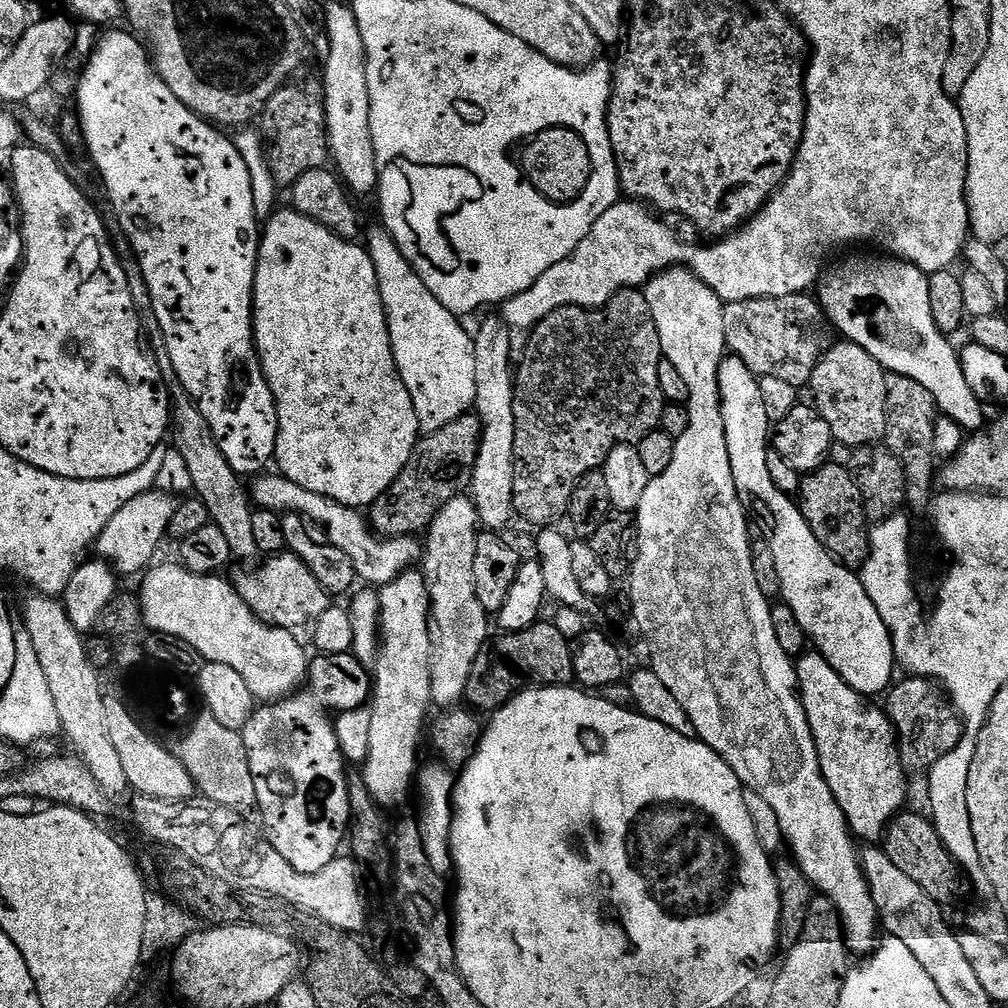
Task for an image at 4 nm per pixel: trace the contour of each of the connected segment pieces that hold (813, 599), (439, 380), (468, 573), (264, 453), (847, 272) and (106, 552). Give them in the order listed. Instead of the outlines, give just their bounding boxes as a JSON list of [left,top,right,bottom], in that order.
[[718,354,898,698],[366,227,476,433],[422,495,490,710],[74,30,278,478],[818,256,986,434],[95,490,177,577]]

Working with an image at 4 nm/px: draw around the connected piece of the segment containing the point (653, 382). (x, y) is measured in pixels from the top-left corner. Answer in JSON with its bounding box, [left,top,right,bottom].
[514,288,666,530]

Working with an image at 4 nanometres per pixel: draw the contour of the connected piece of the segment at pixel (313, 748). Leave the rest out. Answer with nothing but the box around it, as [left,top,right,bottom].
[242,654,373,876]

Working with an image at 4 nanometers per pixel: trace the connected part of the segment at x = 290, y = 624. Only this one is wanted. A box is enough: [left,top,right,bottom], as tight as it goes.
[234,554,330,646]

